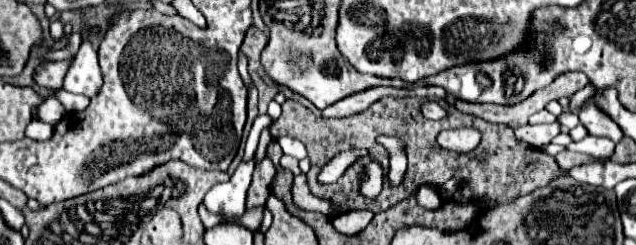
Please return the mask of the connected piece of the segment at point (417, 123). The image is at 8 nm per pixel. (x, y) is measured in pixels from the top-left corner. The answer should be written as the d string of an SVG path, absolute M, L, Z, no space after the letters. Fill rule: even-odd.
M390 96L380 98L368 110L352 114L348 118L322 118L322 116L312 114L302 104L286 100L282 104L282 116L270 128L270 132L272 132L272 138L286 134L286 136L300 140L306 146L308 158L310 158L310 172L306 174L309 188L320 198L334 200L332 206L336 210L343 210L336 211L338 215L357 210L357 200L359 200L357 198L361 195L354 195L354 186L360 186L358 173L368 160L378 160L384 166L384 170L388 170L388 152L384 150L384 146L380 146L376 142L376 138L382 134L384 136L396 134L406 142L408 170L404 174L404 180L418 180L418 184L442 184L442 182L450 180L450 176L456 174L460 180L468 182L468 186L474 190L474 194L478 198L480 208L484 208L484 210L506 204L516 196L530 194L532 190L546 186L550 180L554 180L560 174L560 168L552 156L516 140L510 126L492 124L482 118L462 114L456 108L450 108L450 116L444 120L438 120L438 122L426 120L420 112L420 102L416 102L416 98L390 98ZM460 126L474 126L482 132L482 140L476 150L472 150L470 154L458 154L452 150L444 150L436 144L436 136L442 130L460 128ZM348 148L366 148L368 156L360 158L354 166L350 166L340 182L328 185L320 184L318 182L320 168L334 154L338 154L340 150L348 150ZM484 198L490 198L490 200L486 202Z

